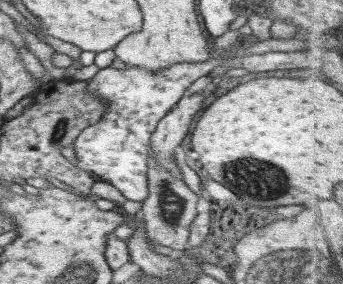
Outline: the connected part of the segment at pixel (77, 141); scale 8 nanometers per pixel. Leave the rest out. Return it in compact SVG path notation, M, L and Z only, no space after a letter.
M210 57L203 63L172 63L158 72L127 65L125 69L110 66L99 69L86 81L85 91L106 101L106 110L99 121L86 126L72 141L77 162L74 167L91 178L95 176L101 182L109 183L125 199L142 203L148 193L146 161L149 137L156 123L179 101L195 79L213 74L215 69L215 62Z

